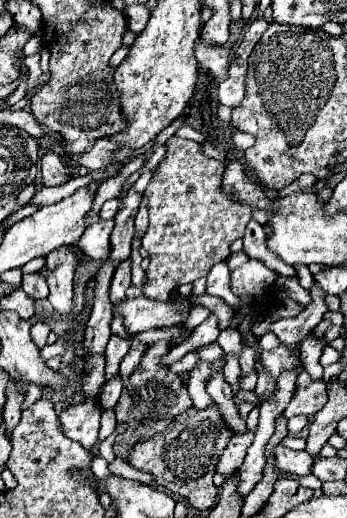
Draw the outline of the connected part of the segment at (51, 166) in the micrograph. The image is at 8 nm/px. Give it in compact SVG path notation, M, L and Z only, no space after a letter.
M49 151L41 159L41 171L43 171L43 185L45 187L57 187L69 181L69 169L67 165L59 159L57 153Z

